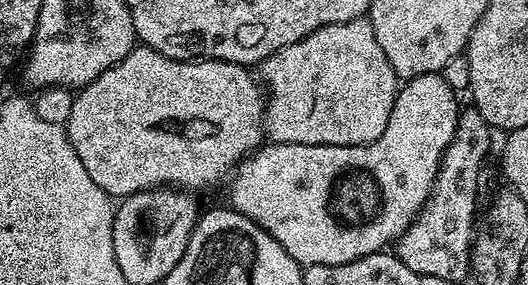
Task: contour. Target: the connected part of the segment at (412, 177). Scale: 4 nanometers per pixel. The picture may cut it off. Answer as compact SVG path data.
M425 73L419 77L409 78L399 88L398 97L395 99L392 107L392 115L388 115L388 127L384 127L384 135L380 135L380 139L376 139L371 145L263 144L255 149L250 156L239 161L233 170L232 176L229 178L229 181L231 180L229 208L236 210L237 213L244 215L248 219L252 219L252 223L256 223L261 229L268 231L268 235L272 235L272 239L276 239L276 243L280 243L280 247L284 247L284 251L288 251L288 255L292 255L292 259L296 259L298 264L303 267L307 265L352 263L361 257L383 252L387 247L393 246L400 234L414 222L414 217L420 212L423 203L430 198L430 193L434 190L438 164L442 161L442 156L448 147L448 143L452 143L452 135L458 126L460 116L458 97L459 94L456 90L448 87L448 83L444 83L441 73Z

